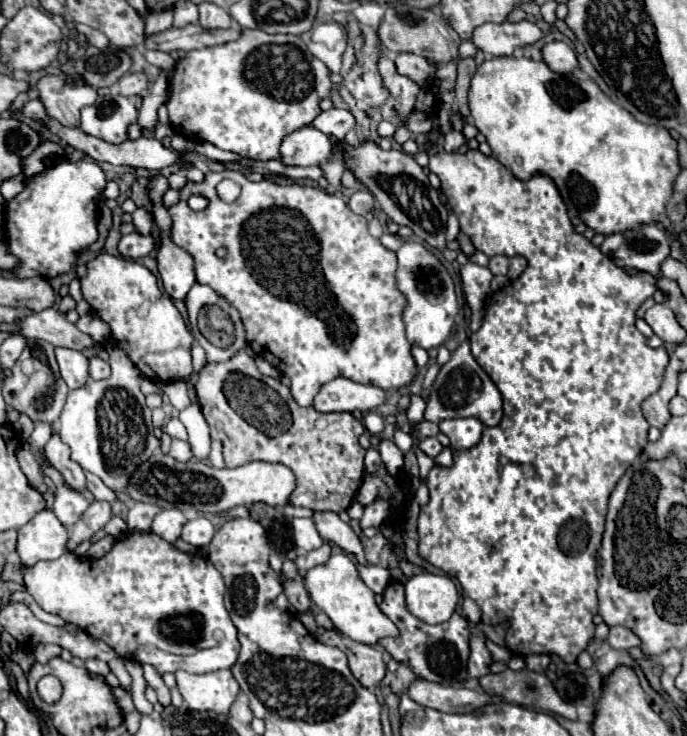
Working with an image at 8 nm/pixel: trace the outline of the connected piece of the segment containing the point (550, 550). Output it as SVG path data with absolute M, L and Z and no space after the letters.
M467 150L465 154L457 152L437 152L429 158L429 170L435 172L441 180L441 192L447 196L447 202L451 210L457 214L461 232L467 234L473 242L473 246L487 254L487 256L525 256L529 266L519 276L519 280L511 282L507 288L495 292L491 296L491 306L487 308L487 314L483 318L483 324L477 332L471 334L471 354L479 362L479 366L489 374L489 378L495 382L495 386L501 392L503 398L503 418L495 428L485 428L481 442L469 450L457 450L453 452L453 466L433 466L427 476L427 488L429 488L429 504L421 508L419 514L419 554L429 560L433 566L441 568L445 574L455 576L463 588L463 596L473 598L481 612L483 622L487 624L503 624L507 622L509 628L505 632L505 644L507 648L517 656L527 654L557 654L565 662L575 662L575 658L587 648L589 640L593 638L595 624L593 616L597 614L597 552L601 548L601 536L605 530L605 514L607 514L607 502L615 488L615 484L621 480L625 470L633 464L633 460L639 458L647 444L647 430L649 422L645 420L641 412L641 402L659 390L669 356L663 346L651 348L647 344L647 338L635 328L635 312L637 308L655 294L655 278L647 272L639 276L629 276L623 268L615 266L613 260L609 260L605 254L601 254L599 248L591 246L591 242L573 230L573 224L567 216L565 202L561 200L561 194L557 192L557 186L547 176L535 176L527 182L517 180L495 156L483 156L479 150Z

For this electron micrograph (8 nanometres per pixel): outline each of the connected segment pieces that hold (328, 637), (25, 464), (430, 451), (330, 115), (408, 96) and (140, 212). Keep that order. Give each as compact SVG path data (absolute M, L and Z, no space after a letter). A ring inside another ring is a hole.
M329 630L325 636L325 644L333 644L337 648L341 648L347 658L349 658L349 668L353 672L353 676L365 686L365 688L375 688L379 686L379 682L385 676L385 662L381 658L381 650L367 646L367 644L359 644L355 640L349 640L347 636Z
M23 442L23 444L19 446L19 450L17 450L17 460L19 460L19 466L21 466L23 474L27 476L29 484L31 484L37 492L45 494L45 492L47 492L47 486L45 486L45 482L43 482L43 478L41 478L41 466L39 466L39 462L35 460L33 452L29 450L29 444L27 444L27 442Z
M425 438L425 440L421 440L421 442L419 442L419 448L421 448L429 458L435 458L435 456L443 450L443 446L441 446L441 442L439 442L437 438Z
M333 108L333 110L327 110L327 112L321 112L313 124L317 130L325 132L325 134L331 134L335 136L337 140L343 140L345 134L349 130L353 130L355 126L355 118L349 110L343 110L343 108Z
M381 52L379 72L381 72L383 82L385 82L387 90L391 92L391 96L401 100L401 112L399 112L399 116L405 120L405 118L413 112L413 108L415 108L415 98L417 98L417 94L419 94L421 88L419 88L413 80L409 80L407 76L397 74L395 64L393 64L393 60L387 56L387 52Z
M137 208L133 212L133 226L135 226L135 232L141 232L143 236L147 236L153 228L153 216L151 212L143 210L143 208Z

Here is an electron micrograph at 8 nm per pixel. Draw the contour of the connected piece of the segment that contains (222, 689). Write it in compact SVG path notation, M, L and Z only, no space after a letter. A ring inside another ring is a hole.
M179 670L175 676L177 688L191 710L211 710L225 714L239 694L239 684L231 670L217 670L209 674L189 674Z

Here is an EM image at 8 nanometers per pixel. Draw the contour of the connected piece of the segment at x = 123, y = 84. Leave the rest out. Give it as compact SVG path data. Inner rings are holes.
M127 72L125 76L121 76L117 86L123 96L141 96L143 90L149 86L149 80L143 72Z

